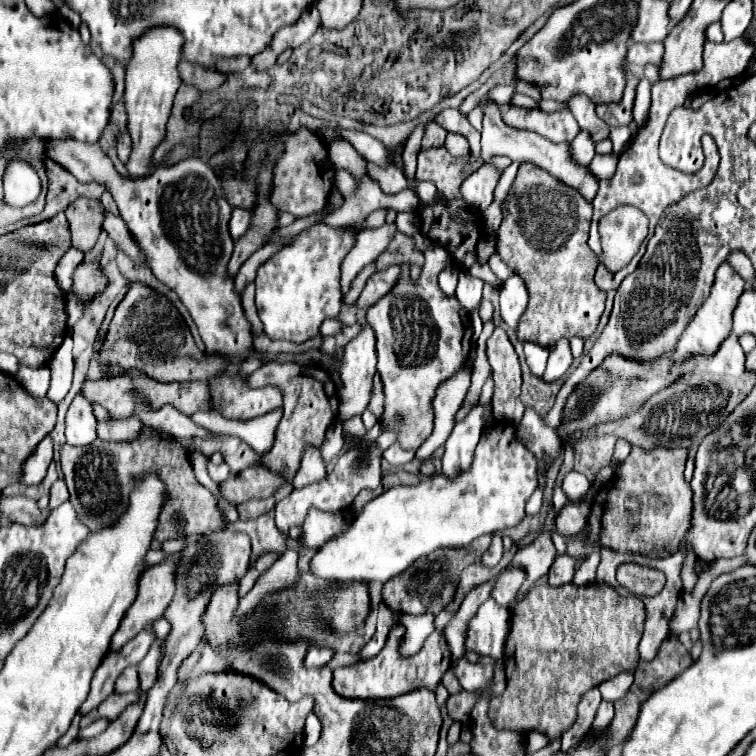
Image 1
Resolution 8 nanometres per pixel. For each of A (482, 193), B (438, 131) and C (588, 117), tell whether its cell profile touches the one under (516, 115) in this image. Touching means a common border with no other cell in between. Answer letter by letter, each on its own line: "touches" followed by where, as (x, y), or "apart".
A: apart
B: apart
C: touches (575, 118)

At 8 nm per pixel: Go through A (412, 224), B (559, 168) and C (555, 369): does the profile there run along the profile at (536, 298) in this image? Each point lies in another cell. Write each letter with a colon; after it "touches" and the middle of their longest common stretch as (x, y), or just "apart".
A: apart
B: touches (558, 179)
C: touches (559, 339)

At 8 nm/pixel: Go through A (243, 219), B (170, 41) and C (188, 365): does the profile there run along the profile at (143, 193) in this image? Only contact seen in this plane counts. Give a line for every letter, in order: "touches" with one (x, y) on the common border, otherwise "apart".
A: touches (228, 225)
B: touches (145, 174)
C: touches (221, 357)

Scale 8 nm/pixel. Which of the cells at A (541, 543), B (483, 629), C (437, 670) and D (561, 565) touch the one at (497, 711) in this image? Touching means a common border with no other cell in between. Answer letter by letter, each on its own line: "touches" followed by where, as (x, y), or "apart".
A: touches (527, 594)
B: touches (507, 636)
C: apart
D: touches (558, 585)

